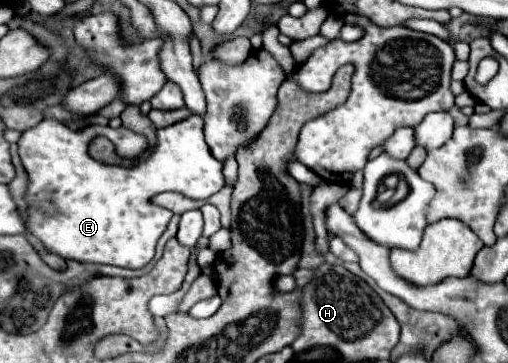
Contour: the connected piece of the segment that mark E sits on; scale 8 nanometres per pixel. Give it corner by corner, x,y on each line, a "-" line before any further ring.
192,114
190,118
172,124
168,128
158,130
156,146
148,154
146,160
140,160
134,166
122,164
104,164
94,160
88,154
88,144
97,136
107,137
114,142
118,156
122,158
136,158
148,148
144,136
138,136
126,128
111,128
92,125
80,132
70,130
58,120
42,120
38,126
26,130
24,136
18,140
18,154
22,166
28,174
28,188
26,188
26,232
38,238
46,252
58,254
64,260
76,262
96,262
96,264
112,264
122,268
142,268
154,258
154,248
158,238
164,234
172,214
164,208
158,208
150,202
152,196
172,190
180,192
188,198
208,198
216,194
224,186
222,178
222,162
218,162
210,152
208,144
204,142
202,134
202,116

